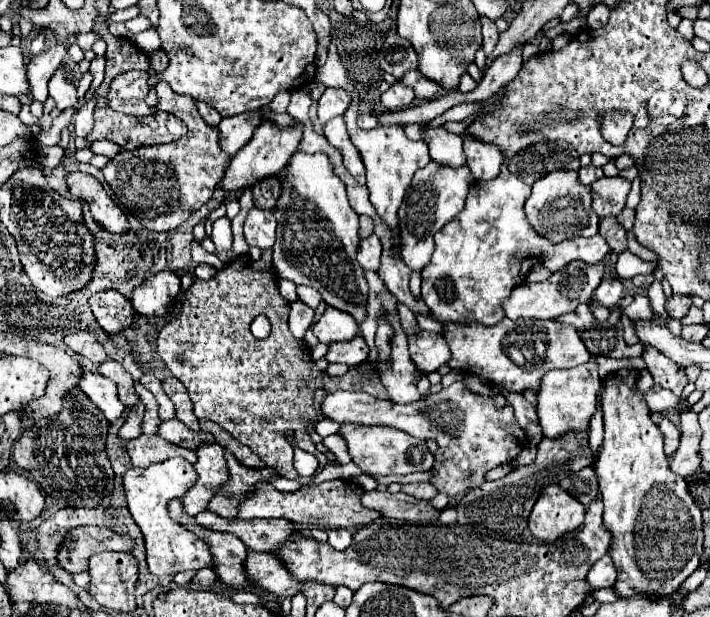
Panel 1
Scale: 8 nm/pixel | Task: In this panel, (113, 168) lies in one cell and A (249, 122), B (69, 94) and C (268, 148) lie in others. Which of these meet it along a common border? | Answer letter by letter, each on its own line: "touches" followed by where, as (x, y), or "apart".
A: touches (219, 143)
B: apart
C: touches (225, 171)

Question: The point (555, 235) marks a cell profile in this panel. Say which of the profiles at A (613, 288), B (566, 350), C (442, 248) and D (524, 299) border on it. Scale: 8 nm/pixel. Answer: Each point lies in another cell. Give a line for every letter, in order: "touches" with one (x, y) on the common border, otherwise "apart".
A: apart
B: apart
C: touches (537, 231)
D: apart

